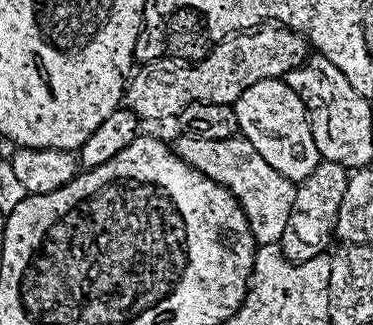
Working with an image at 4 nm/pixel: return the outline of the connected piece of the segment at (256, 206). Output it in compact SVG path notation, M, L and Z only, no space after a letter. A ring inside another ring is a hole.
M179 134L177 138L172 143L174 154L230 193L250 222L250 236L255 244L277 243L284 233L284 225L288 225L288 213L292 213L295 184L276 173L264 157L255 153L249 141L241 137L208 141Z

